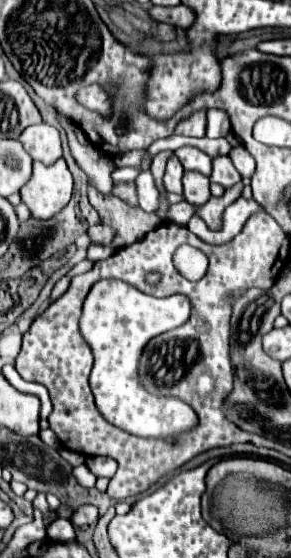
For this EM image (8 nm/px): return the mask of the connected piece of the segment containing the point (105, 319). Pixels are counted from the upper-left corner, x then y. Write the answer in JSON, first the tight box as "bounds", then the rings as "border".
{"bounds":[79,281,197,437],"border":[[[97,281],[91,287],[83,303],[79,329],[95,357],[91,371],[91,391],[99,411],[107,421],[143,437],[175,437],[197,423],[195,411],[181,399],[147,393],[139,383],[137,373],[141,347],[145,347],[151,337],[183,325],[189,315],[191,303],[183,295],[157,299],[123,281]]]}

